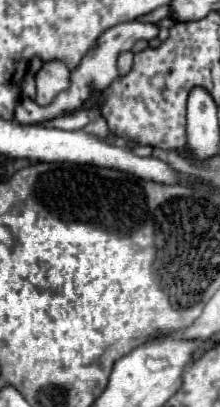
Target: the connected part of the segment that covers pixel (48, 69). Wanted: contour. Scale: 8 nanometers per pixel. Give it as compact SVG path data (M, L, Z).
M50 61L44 63L36 73L36 103L48 105L60 91L70 85L70 69L64 63Z

